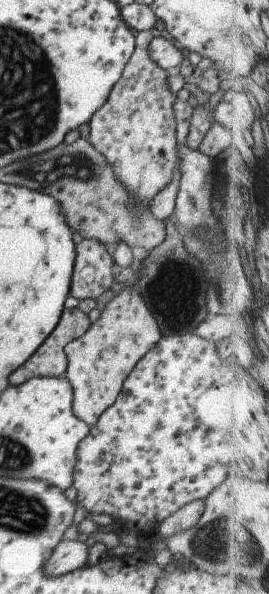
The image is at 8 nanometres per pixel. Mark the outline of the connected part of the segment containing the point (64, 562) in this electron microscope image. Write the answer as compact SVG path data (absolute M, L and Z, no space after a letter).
M60 541L53 549L50 559L44 563L44 575L46 577L60 577L73 569L79 568L88 557L88 545L82 541Z

